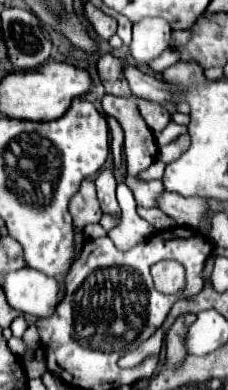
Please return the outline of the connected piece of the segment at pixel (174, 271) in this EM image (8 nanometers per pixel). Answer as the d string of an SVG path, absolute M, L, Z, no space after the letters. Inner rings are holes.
M157 262L151 266L155 286L163 294L177 294L185 284L185 270L177 262Z

